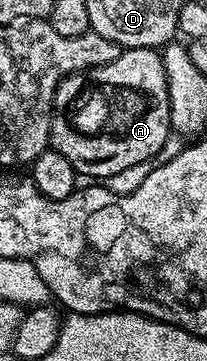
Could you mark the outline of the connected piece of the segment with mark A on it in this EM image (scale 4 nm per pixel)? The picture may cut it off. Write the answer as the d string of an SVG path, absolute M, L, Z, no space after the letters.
M124 48L118 60L110 60L110 64L68 75L58 84L52 101L52 123L48 133L51 149L62 152L77 175L84 177L85 174L88 180L105 180L116 172L156 157L171 133L170 92L160 50L156 48Z

